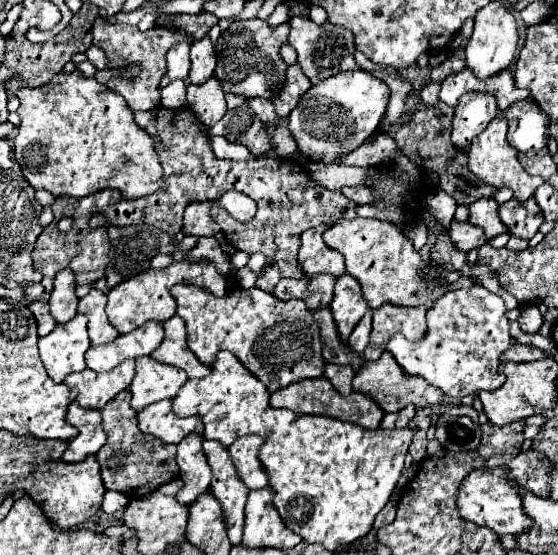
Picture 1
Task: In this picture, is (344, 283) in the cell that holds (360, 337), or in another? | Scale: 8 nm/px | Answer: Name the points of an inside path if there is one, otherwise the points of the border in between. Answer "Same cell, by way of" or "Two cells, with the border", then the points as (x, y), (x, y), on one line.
Two cells, with the border (348, 344), (350, 335), (353, 333), (354, 327), (357, 326), (357, 324), (361, 321), (361, 318), (363, 318), (363, 316), (370, 309)

